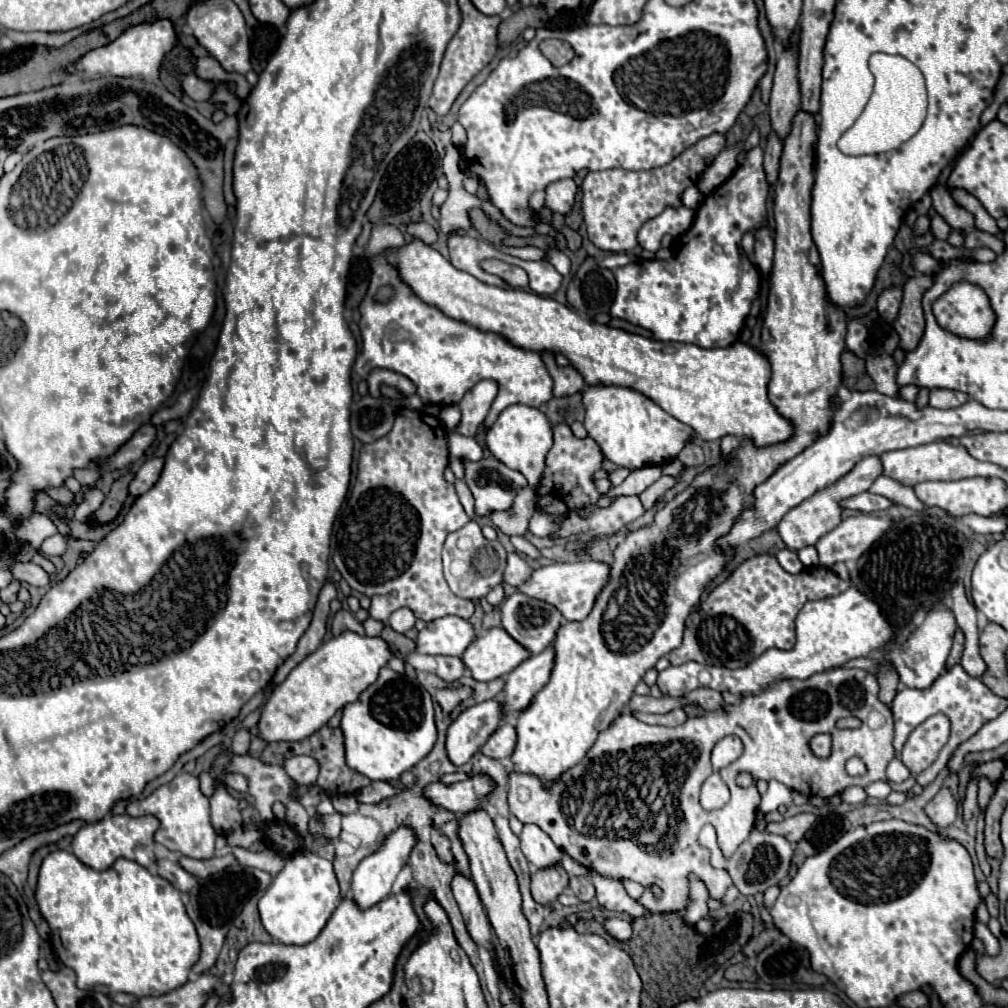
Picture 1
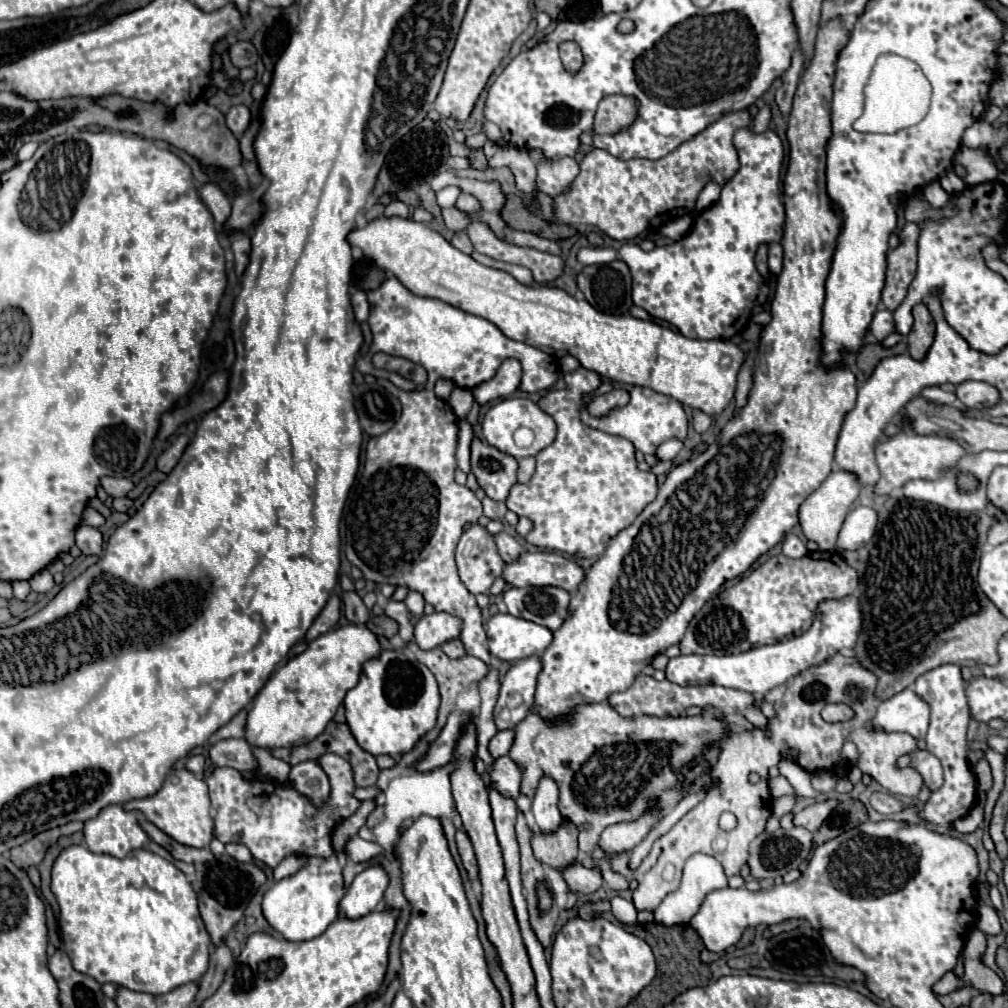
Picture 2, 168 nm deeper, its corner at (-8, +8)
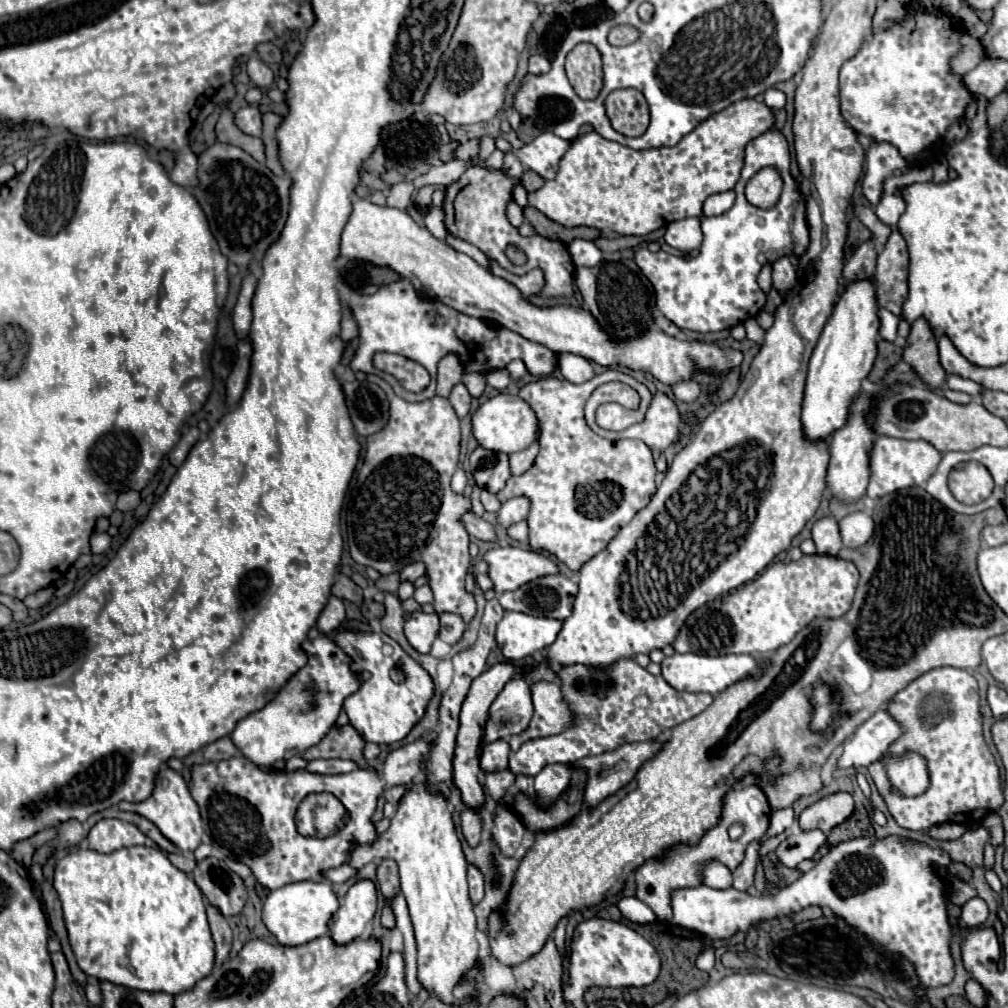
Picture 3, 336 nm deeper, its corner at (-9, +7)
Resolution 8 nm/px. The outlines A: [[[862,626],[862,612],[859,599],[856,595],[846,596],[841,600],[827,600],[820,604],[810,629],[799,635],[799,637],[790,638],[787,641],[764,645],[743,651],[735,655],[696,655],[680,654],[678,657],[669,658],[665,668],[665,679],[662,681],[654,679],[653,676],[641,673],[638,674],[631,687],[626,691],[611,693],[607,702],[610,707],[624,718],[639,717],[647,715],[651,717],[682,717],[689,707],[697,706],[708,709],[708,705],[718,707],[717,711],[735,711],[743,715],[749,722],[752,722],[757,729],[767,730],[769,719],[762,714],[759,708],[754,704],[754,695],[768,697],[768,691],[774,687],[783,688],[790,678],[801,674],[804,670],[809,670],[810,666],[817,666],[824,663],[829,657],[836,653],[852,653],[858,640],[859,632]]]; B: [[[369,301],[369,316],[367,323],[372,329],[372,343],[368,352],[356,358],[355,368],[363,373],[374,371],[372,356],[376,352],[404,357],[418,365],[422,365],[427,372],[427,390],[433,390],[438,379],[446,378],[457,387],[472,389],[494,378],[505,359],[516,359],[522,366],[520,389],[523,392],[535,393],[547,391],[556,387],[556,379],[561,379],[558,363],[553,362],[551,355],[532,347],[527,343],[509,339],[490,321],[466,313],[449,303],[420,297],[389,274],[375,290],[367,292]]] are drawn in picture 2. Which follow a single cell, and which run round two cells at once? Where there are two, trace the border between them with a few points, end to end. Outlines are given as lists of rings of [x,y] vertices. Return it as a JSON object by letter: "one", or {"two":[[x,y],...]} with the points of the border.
{"A":{"two":[[665,679],[680,685],[720,684],[722,686],[738,688],[753,695]]},"B":"one"}

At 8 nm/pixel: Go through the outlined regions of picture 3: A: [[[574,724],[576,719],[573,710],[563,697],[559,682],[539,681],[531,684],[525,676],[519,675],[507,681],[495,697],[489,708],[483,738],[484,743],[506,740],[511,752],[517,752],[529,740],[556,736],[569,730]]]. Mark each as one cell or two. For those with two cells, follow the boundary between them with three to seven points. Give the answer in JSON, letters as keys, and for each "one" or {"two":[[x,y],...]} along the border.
{"A":{"two":[[531,684],[532,715],[527,726],[518,733],[513,734],[508,741]]}}

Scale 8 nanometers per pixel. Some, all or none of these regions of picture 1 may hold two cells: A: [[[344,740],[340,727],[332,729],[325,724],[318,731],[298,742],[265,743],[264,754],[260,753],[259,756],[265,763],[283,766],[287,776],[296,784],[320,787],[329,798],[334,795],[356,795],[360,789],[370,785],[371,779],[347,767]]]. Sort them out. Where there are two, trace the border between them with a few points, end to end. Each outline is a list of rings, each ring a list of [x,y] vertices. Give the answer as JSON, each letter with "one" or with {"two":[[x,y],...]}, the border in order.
{"A":{"two":[[283,765],[290,756],[310,756],[318,765],[318,772],[313,784]]}}

